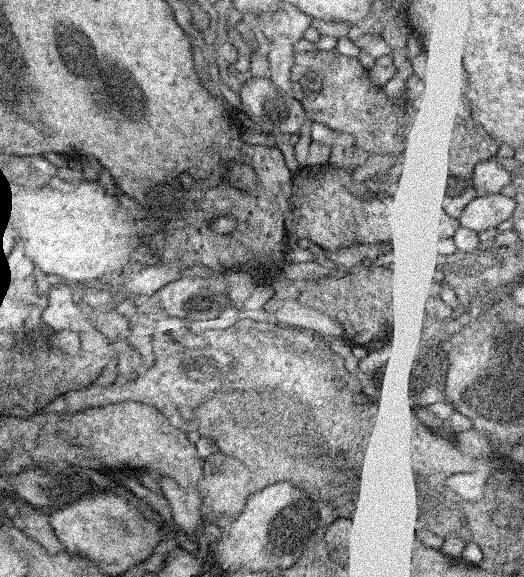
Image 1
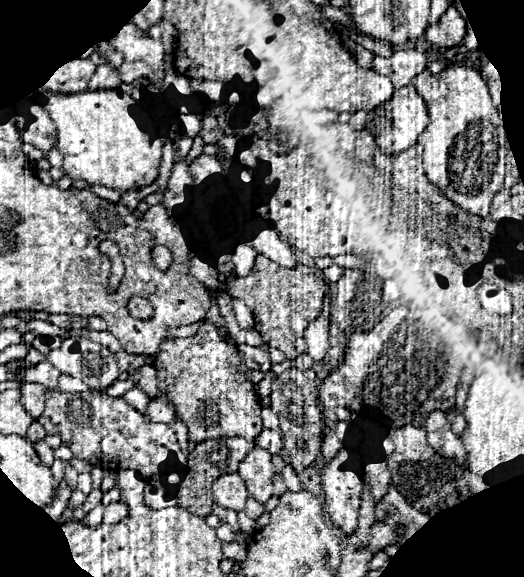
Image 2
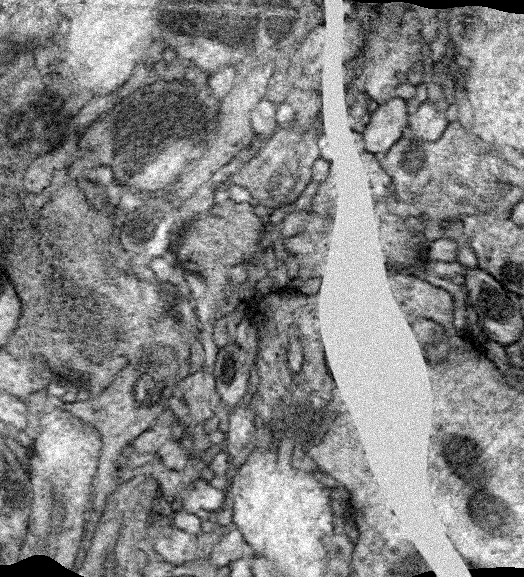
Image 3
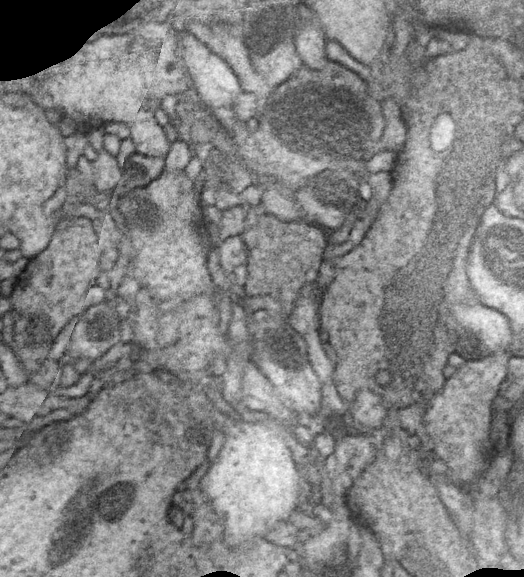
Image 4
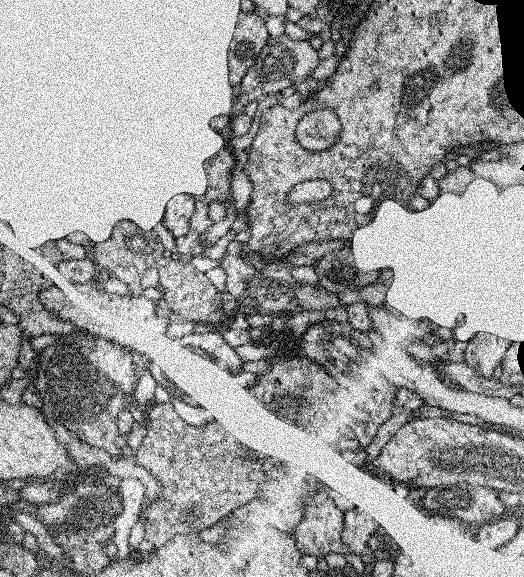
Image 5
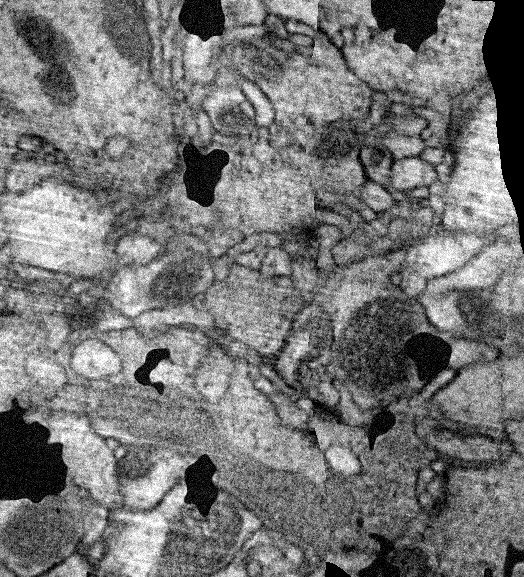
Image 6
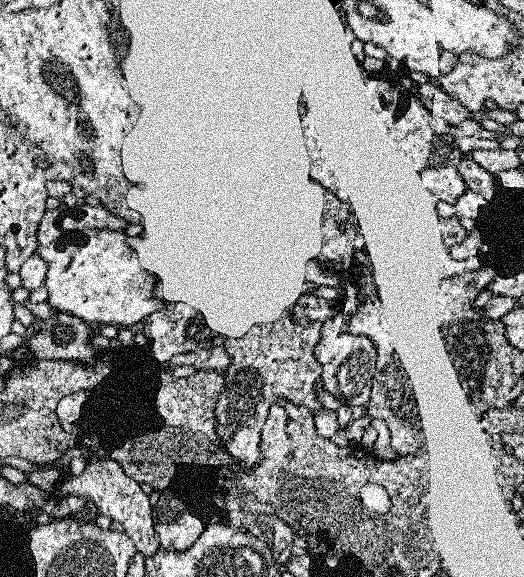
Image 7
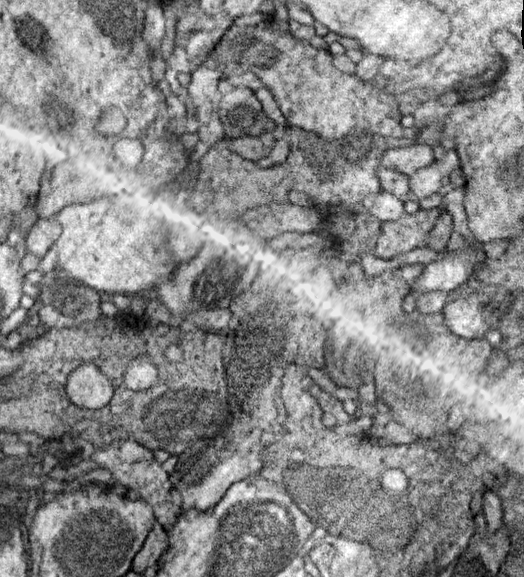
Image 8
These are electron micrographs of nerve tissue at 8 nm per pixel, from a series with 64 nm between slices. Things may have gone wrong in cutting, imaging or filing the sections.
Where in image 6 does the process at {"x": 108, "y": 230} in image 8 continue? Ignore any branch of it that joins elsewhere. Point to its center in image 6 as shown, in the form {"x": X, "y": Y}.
{"x": 52, "y": 226}

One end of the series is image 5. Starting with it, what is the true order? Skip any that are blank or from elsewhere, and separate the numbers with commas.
5, 3, 1, 2, 4, 6, 7, 8

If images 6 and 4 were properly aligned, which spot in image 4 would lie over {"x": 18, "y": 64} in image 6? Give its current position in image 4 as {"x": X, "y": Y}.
{"x": 101, "y": 547}

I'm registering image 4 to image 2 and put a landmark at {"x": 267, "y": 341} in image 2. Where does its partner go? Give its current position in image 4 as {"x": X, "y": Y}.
{"x": 242, "y": 231}

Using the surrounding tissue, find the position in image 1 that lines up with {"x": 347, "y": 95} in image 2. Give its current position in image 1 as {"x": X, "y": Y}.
{"x": 175, "y": 448}

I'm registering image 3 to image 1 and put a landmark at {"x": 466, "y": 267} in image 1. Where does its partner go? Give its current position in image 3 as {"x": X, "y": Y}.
{"x": 279, "y": 181}

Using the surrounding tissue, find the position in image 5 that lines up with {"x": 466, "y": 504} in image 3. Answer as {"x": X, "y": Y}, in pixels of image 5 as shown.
{"x": 459, "y": 74}

